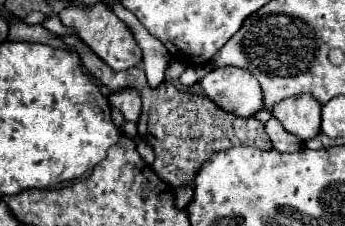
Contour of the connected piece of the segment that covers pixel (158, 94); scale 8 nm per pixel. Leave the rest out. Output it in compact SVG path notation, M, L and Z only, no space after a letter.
M63 36L63 42L65 42L65 46L69 46L71 50L75 50L81 56L83 66L101 84L105 84L111 92L117 92L121 88L131 88L131 86L141 92L143 110L141 110L141 116L137 120L139 138L145 144L153 146L157 158L155 158L151 168L169 186L179 188L179 186L185 186L189 182L193 182L199 166L205 160L209 160L209 156L213 156L215 152L221 152L221 150L227 150L227 148L233 148L233 146L255 146L255 148L261 148L261 150L271 148L271 140L265 132L263 122L259 122L255 118L237 118L235 114L227 114L225 110L215 106L215 102L211 102L207 98L191 96L191 94L183 94L173 84L167 84L167 82L163 82L159 88L151 90L147 86L143 66L135 66L135 68L123 70L123 72L115 72L109 66L105 66L79 36Z

